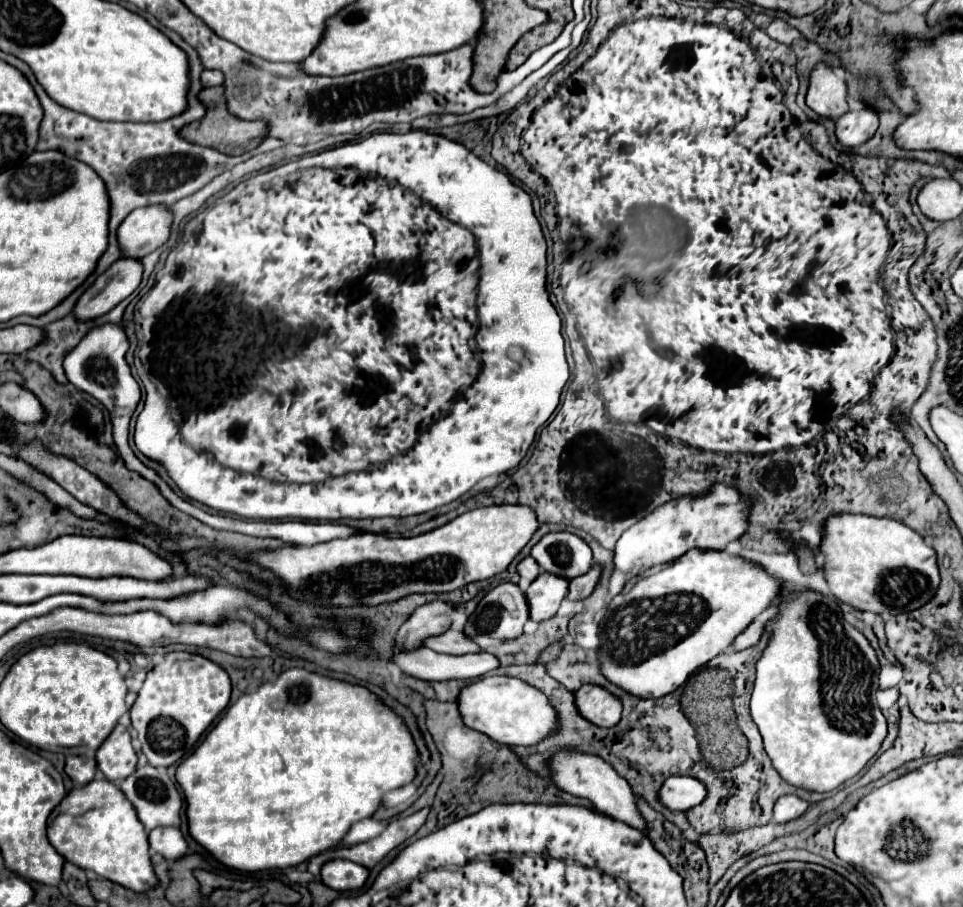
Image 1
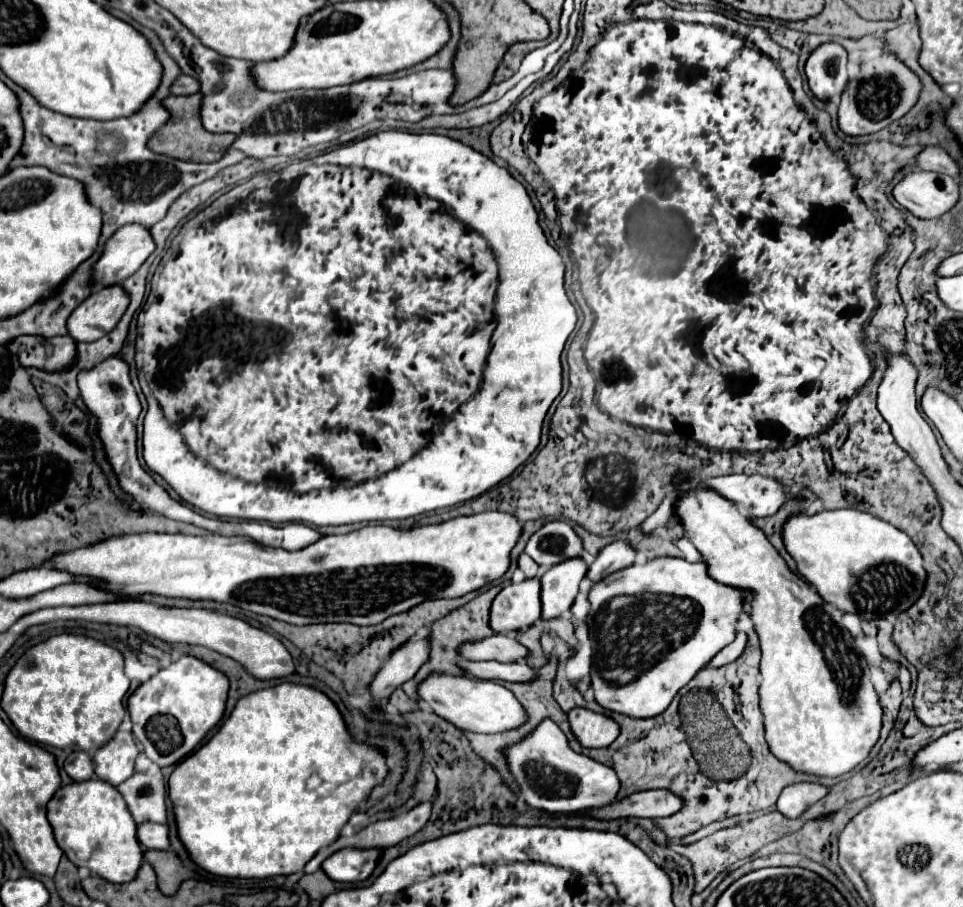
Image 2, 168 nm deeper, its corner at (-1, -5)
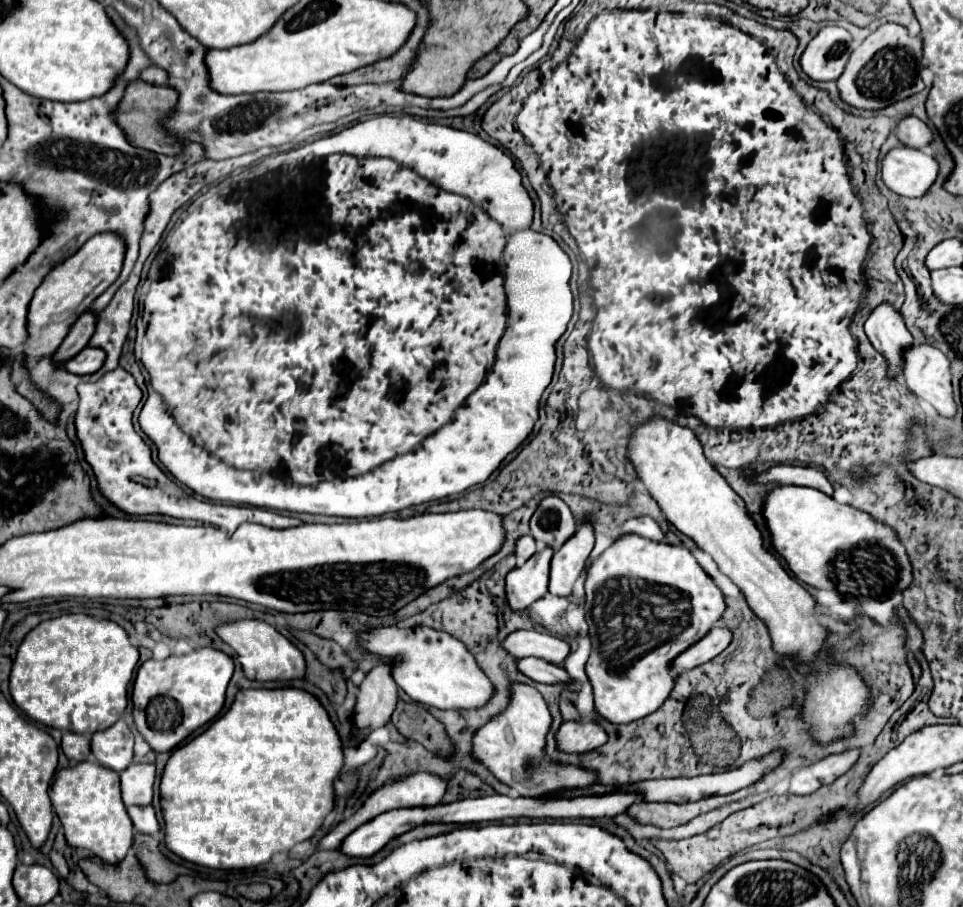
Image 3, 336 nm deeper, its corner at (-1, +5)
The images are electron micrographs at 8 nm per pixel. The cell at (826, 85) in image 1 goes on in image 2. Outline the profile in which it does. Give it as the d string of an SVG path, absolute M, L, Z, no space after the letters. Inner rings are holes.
M834 42L822 44L810 54L804 70L808 86L818 100L828 102L840 98L848 84L846 50Z

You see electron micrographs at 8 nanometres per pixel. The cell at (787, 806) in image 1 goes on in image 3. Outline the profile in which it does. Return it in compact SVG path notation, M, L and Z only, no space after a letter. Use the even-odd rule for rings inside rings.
M852 748L840 754L830 754L822 760L812 762L810 766L796 770L790 782L790 792L804 796L804 794L810 794L812 790L818 790L824 784L834 782L856 764L858 756L860 756L860 750Z

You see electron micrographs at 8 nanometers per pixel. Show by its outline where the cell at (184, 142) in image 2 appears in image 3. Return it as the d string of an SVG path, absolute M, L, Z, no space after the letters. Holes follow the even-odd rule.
M132 80L128 82L124 96L114 110L114 120L116 124L124 130L126 140L132 146L156 152L156 154L178 154L182 146L160 128L160 116L168 114L176 106L176 90L170 86L154 86L154 84L144 84L142 80Z

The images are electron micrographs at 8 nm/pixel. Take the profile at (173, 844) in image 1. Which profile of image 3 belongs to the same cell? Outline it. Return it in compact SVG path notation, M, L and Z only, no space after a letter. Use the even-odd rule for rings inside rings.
M148 804L148 806L128 806L128 814L132 818L132 824L136 828L136 832L142 832L142 834L150 834L150 836L158 836L158 830L160 830L160 824L156 820L156 812L154 808Z

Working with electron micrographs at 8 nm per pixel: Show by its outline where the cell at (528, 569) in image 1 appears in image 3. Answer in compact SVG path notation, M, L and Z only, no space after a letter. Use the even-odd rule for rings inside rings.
M520 536L516 540L516 558L518 558L518 564L522 566L534 552L536 552L536 540L532 536Z

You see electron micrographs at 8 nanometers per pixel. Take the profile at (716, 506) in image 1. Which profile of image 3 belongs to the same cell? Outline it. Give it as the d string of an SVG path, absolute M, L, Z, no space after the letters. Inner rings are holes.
M774 466L768 472L754 476L756 482L764 484L764 482L776 482L776 484L794 484L794 486L810 486L816 488L828 496L834 494L834 486L832 482L826 478L824 472L816 470L816 468L802 468L802 466Z

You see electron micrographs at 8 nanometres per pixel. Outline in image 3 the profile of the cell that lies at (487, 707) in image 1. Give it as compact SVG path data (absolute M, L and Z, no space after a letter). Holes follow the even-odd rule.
M428 626L416 628L370 628L360 640L360 646L368 654L384 656L390 660L392 676L396 684L414 700L440 710L466 710L480 708L494 692L490 680L474 662L468 648L448 632L434 630Z

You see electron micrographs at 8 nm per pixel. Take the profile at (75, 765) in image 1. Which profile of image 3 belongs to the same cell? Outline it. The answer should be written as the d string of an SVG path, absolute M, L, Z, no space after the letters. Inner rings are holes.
M66 732L62 736L62 750L70 758L70 762L84 762L90 756L90 740L82 734Z

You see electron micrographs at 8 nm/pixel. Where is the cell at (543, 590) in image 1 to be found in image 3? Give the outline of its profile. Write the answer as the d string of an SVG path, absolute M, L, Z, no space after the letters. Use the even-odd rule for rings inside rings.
M584 522L576 530L576 534L552 558L550 592L554 596L572 594L574 582L584 570L592 548L594 548L594 526L590 522Z

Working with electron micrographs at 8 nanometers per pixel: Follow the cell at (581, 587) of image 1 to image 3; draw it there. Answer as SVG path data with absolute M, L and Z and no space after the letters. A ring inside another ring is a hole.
M642 516L642 518L630 518L628 522L622 524L622 534L640 534L644 538L650 538L654 542L662 542L664 540L664 532L658 526L658 522L654 522L650 516Z

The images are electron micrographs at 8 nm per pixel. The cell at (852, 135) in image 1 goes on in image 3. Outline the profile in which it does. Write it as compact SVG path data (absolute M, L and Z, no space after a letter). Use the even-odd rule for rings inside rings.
M882 24L852 52L844 74L836 82L840 96L846 104L866 110L880 110L892 102L910 98L914 92L924 90L920 62L922 40L918 36L910 36L908 30L900 24Z

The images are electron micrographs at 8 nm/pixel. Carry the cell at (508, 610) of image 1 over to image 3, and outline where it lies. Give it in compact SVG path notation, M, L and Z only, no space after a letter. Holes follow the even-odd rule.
M546 546L506 576L506 598L516 610L526 610L548 592L548 572L554 550Z

